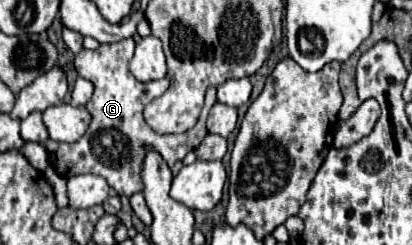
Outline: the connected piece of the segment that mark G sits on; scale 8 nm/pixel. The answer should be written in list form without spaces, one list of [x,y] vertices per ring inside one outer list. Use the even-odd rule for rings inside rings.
[[[120,40],[114,44],[102,44],[96,50],[86,50],[82,48],[76,58],[74,58],[74,68],[78,76],[90,80],[94,84],[94,96],[86,104],[92,122],[86,130],[86,134],[74,142],[74,144],[64,144],[64,142],[52,142],[46,140],[44,148],[50,156],[50,164],[56,168],[56,172],[64,178],[76,176],[76,174],[98,174],[106,178],[106,182],[120,194],[120,196],[132,196],[134,192],[142,190],[140,184],[140,148],[142,144],[150,144],[156,148],[172,166],[176,160],[182,160],[192,148],[196,148],[202,138],[208,134],[206,130],[206,116],[210,108],[216,104],[216,88],[210,86],[206,90],[206,104],[202,110],[202,116],[198,118],[196,126],[186,132],[186,134],[168,134],[160,136],[156,134],[142,116],[142,110],[152,98],[160,96],[168,88],[168,78],[164,80],[154,80],[154,82],[138,82],[130,70],[128,64],[134,54],[134,40]]]

